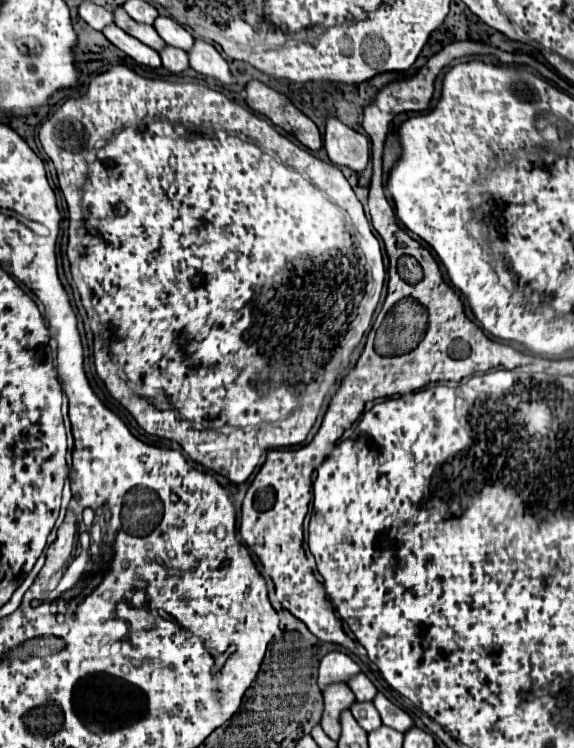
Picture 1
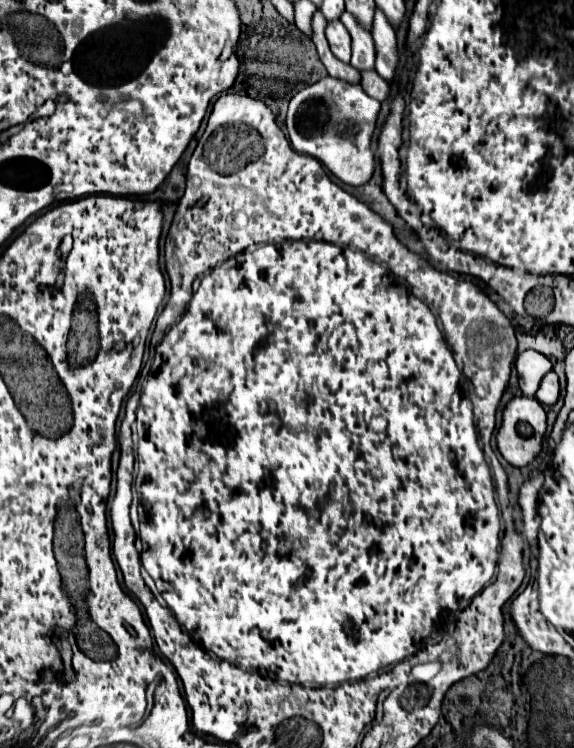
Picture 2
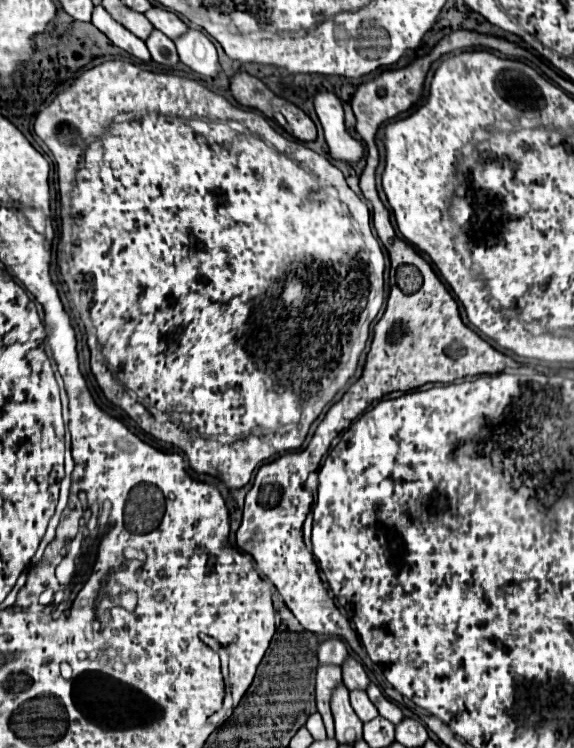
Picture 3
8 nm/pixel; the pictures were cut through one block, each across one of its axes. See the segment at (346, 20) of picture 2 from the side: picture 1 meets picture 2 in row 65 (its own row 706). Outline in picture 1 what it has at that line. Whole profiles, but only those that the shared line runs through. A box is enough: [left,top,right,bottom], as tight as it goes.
[352,702,380,732]

